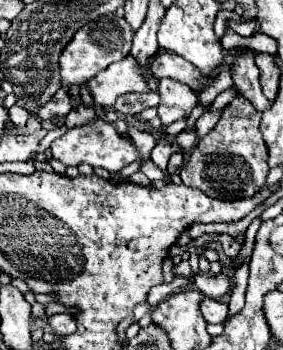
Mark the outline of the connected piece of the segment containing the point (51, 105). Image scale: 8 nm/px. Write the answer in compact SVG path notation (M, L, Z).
M61 88L59 94L55 94L55 98L51 102L47 102L47 106L43 106L43 110L39 110L39 118L43 120L53 120L55 116L65 118L71 112L71 102L67 96L67 90Z

